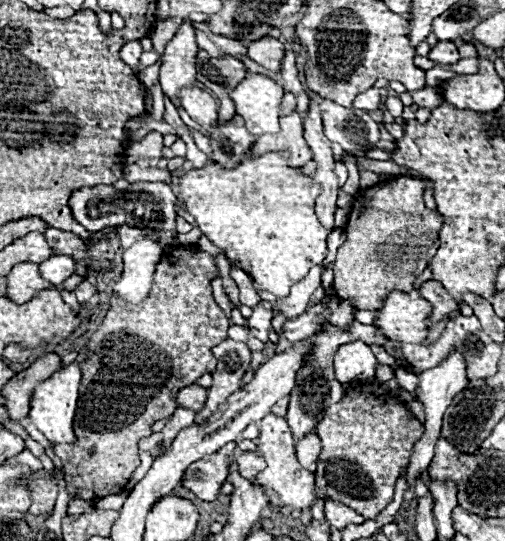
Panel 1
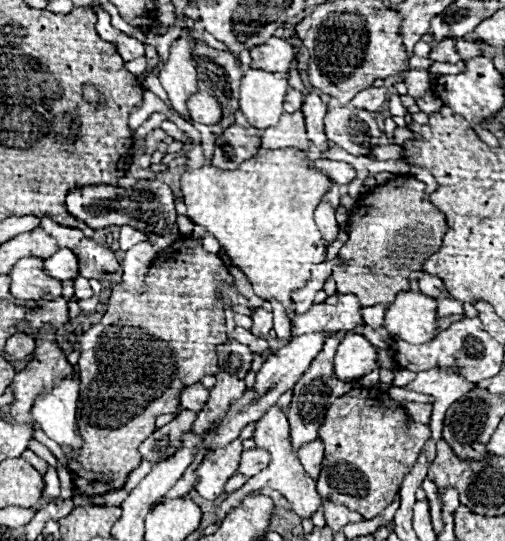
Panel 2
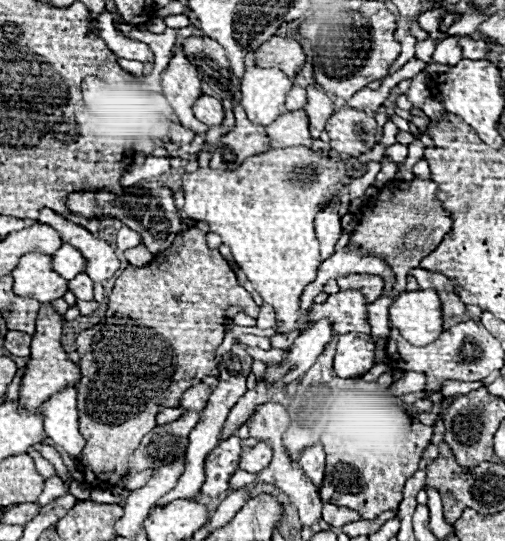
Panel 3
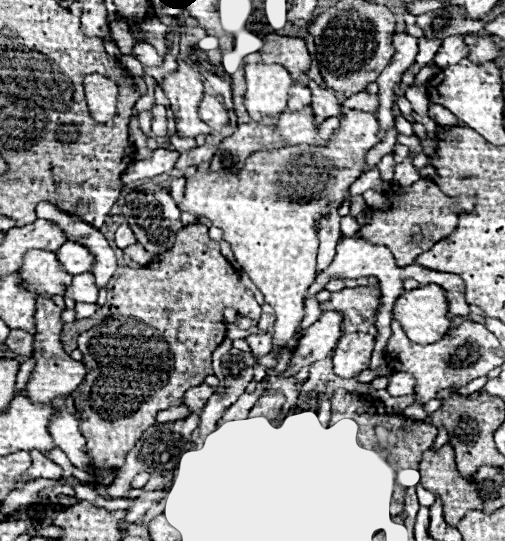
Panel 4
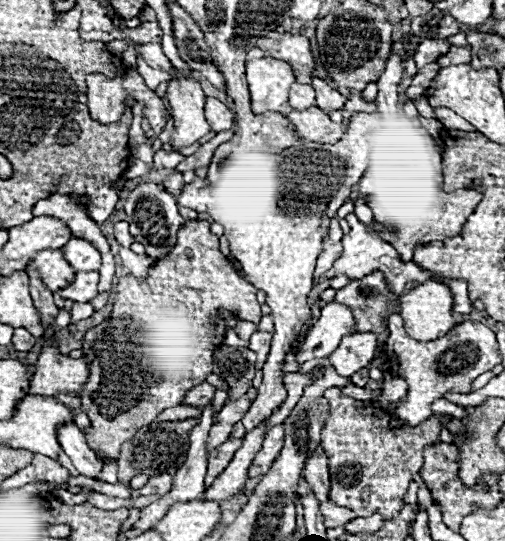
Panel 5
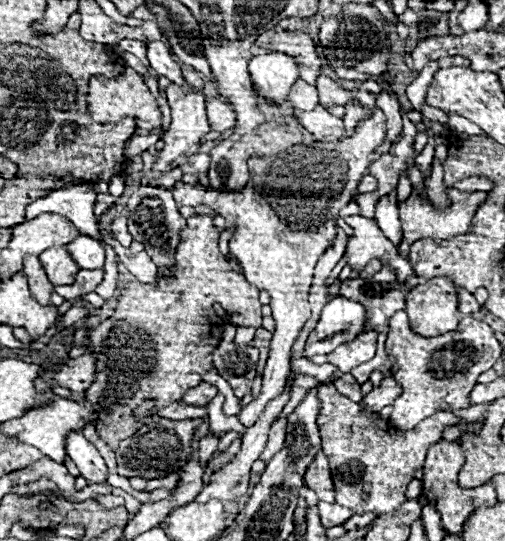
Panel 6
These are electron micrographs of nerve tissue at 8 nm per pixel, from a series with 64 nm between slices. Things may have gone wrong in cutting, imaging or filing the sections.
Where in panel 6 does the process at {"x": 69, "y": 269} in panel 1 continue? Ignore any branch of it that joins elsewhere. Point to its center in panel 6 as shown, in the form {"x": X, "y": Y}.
{"x": 87, "y": 251}

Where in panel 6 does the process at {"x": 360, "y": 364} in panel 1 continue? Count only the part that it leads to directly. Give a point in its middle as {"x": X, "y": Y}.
{"x": 363, "y": 350}

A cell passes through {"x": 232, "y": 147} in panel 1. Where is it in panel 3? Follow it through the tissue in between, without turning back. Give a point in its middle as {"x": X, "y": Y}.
{"x": 248, "y": 139}

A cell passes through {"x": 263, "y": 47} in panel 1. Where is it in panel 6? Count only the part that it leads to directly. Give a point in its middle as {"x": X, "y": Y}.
{"x": 301, "y": 46}

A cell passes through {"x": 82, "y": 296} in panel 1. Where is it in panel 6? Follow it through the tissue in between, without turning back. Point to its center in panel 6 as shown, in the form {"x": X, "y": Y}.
{"x": 87, "y": 281}

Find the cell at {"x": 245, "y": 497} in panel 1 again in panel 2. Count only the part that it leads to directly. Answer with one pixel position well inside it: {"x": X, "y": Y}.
{"x": 248, "y": 523}

